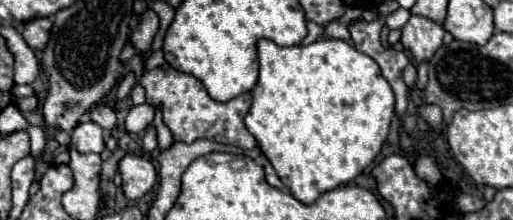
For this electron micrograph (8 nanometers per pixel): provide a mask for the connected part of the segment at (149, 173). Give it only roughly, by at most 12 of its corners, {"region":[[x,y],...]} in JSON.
{"region":[[126,154],[118,172],[126,198],[142,198],[156,184],[150,160]]}

